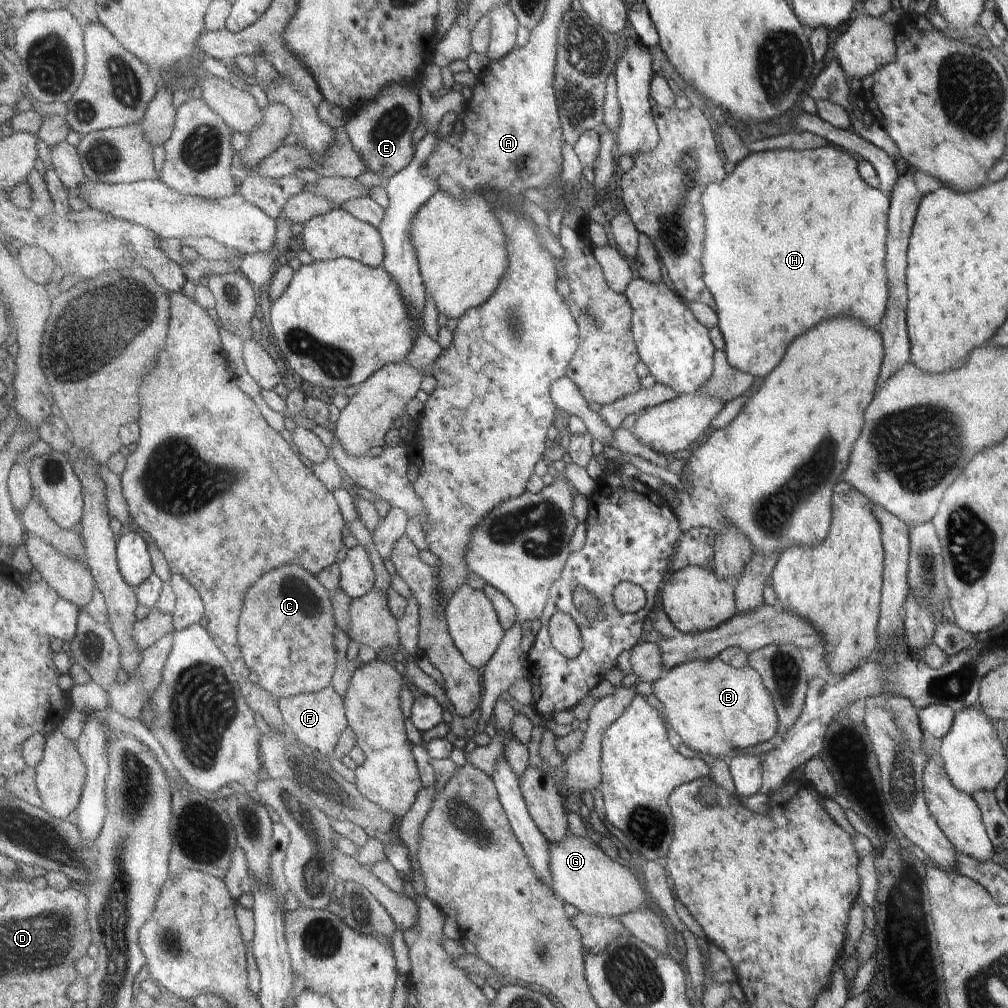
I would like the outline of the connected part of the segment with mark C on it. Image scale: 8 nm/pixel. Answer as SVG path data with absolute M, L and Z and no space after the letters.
M283 566L265 574L247 594L247 610L243 610L243 622L239 622L238 638L248 667L258 675L259 684L277 699L316 693L332 684L338 668L337 631L331 591L311 571Z

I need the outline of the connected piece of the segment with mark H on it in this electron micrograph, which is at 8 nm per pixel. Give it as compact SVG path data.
M831 145L814 149L800 150L769 150L744 156L741 162L727 176L727 182L717 182L707 186L707 194L703 194L703 214L707 214L707 242L703 242L703 282L714 297L717 328L720 330L726 361L731 368L747 373L754 379L763 379L781 362L782 354L787 345L805 330L815 326L821 320L833 316L853 317L867 327L876 329L886 309L886 214L889 195L880 189L867 186L858 175L857 162L849 152L835 150Z

